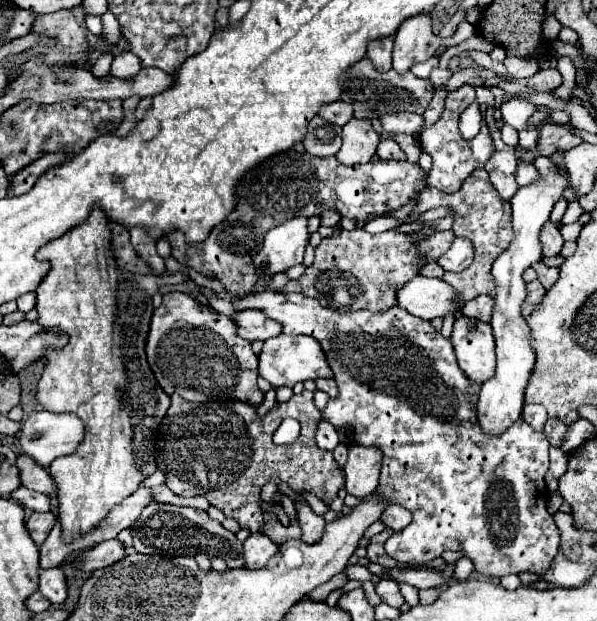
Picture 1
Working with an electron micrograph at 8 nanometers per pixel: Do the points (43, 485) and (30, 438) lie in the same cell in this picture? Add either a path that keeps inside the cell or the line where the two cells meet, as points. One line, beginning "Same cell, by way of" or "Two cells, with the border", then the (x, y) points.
Two cells, with the border (23, 454), (28, 455), (28, 457), (34, 459), (34, 461), (36, 461), (38, 465), (41, 465), (45, 468)

